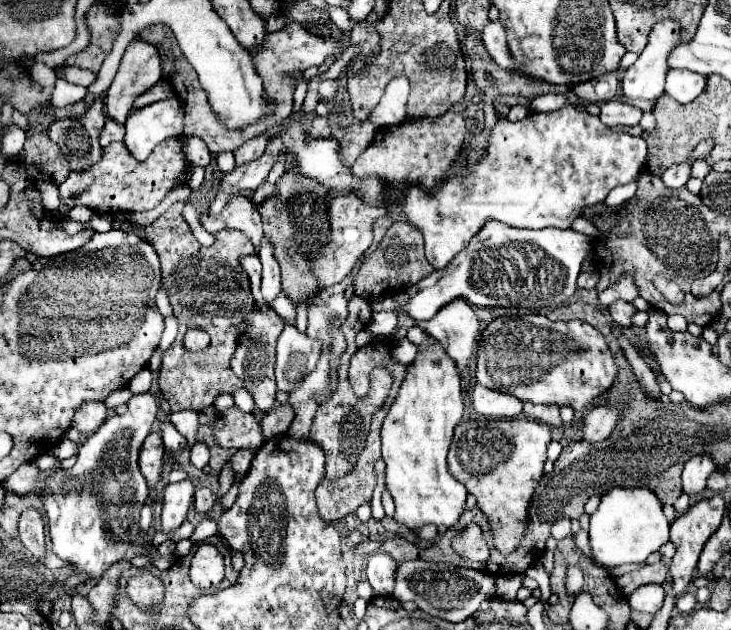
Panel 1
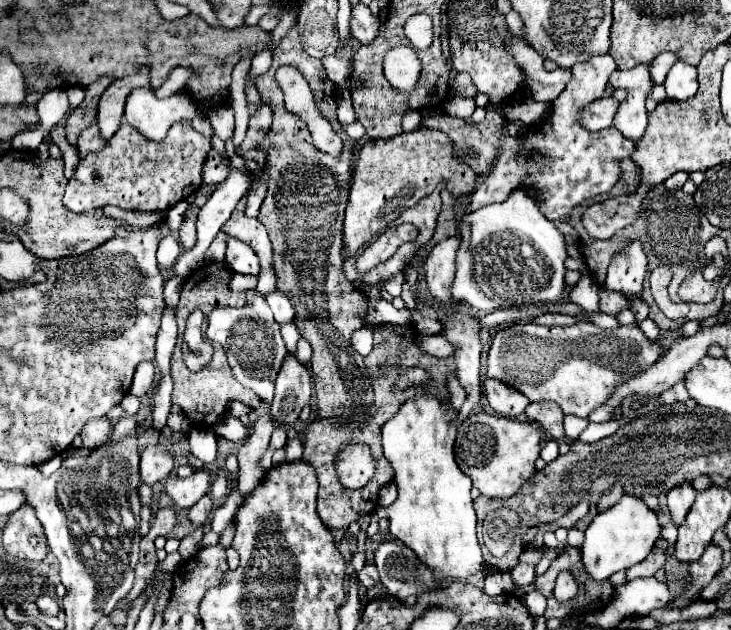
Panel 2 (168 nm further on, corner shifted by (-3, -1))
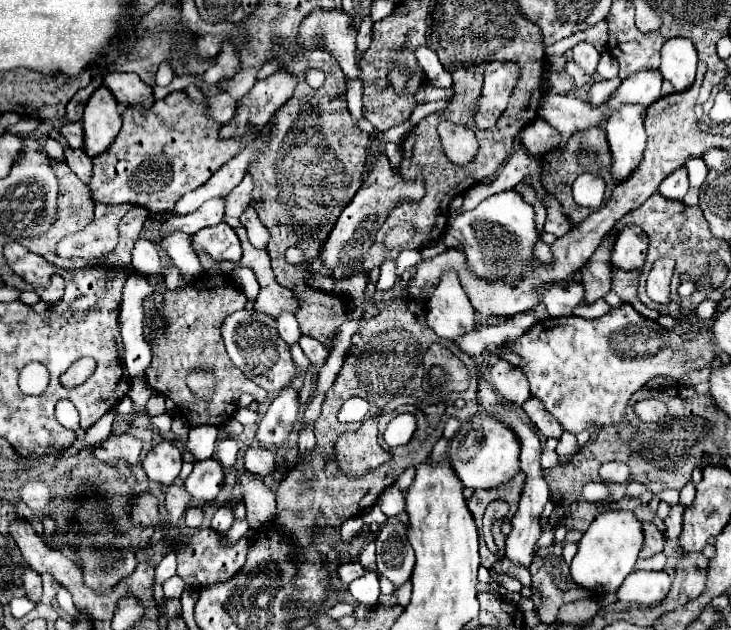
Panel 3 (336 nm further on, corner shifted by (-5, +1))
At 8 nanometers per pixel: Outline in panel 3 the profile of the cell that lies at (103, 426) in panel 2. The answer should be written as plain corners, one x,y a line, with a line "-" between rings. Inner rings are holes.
120,434
120,436
110,436
102,442
102,446
98,446
94,450
94,458
102,460
102,462
112,462
114,458
124,458
130,464
140,462
140,450
142,444
138,438
128,436
128,434

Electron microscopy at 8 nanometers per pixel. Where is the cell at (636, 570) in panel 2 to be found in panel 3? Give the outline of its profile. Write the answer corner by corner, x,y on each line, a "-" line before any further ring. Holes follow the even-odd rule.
642,520
642,530
644,530
644,546
640,550
640,558
650,558
652,554
662,552
664,538
660,530
652,522
646,522
646,520

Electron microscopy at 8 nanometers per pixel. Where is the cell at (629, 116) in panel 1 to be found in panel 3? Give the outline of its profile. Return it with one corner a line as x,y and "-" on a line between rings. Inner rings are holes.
544,96
542,106
538,110
538,116
560,130
564,134
564,140
560,142
559,151
564,152
566,140
576,132
576,130
586,130
592,126
600,126
602,118
606,114
606,106
592,108
586,100
576,98
576,96

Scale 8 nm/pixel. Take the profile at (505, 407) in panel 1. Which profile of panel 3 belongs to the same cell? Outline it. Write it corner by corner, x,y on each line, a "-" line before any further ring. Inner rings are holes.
502,358
492,368
492,386
504,400
518,406
530,398
530,388
524,372

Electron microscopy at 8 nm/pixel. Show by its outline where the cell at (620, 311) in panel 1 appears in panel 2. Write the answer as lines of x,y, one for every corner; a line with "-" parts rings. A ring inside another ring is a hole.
602,286
602,292
600,292
600,308
604,314
610,314
610,316
616,316
620,314
622,310
628,308
628,300
624,294
618,294
618,292
606,292
604,286

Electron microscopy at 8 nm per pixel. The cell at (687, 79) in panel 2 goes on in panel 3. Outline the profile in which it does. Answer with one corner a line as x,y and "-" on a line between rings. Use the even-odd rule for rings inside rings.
672,38
660,50
660,72
672,82
674,92
684,92
692,86
696,76
696,50
688,38

